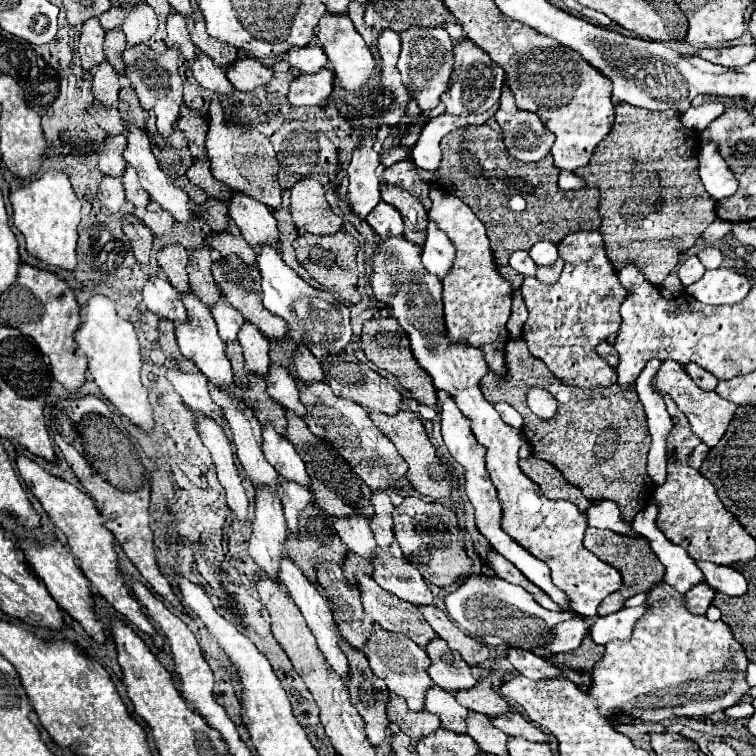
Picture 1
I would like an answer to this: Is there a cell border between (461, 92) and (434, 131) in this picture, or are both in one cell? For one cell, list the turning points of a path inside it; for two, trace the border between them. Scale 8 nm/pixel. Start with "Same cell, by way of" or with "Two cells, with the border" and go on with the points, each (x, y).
Two cells, with the border (441, 101), (446, 105), (446, 113), (454, 116), (465, 116), (469, 113), (482, 114), (493, 106), (497, 106)

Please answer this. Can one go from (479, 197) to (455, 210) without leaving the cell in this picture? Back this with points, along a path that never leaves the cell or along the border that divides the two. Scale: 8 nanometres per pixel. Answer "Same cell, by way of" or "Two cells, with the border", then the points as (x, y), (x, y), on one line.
Two cells, with the border (436, 187), (446, 191), (446, 193), (459, 197), (472, 209), (476, 217), (482, 221), (490, 240), (490, 247), (494, 252), (498, 271), (503, 275)

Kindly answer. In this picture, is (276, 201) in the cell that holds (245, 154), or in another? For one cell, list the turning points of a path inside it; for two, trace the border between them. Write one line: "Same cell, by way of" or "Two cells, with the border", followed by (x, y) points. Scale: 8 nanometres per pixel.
Same cell, by way of (263, 175)

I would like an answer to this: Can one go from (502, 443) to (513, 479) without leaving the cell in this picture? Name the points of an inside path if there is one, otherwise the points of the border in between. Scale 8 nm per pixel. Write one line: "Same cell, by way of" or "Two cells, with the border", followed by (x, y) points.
Same cell, by way of (499, 464)

